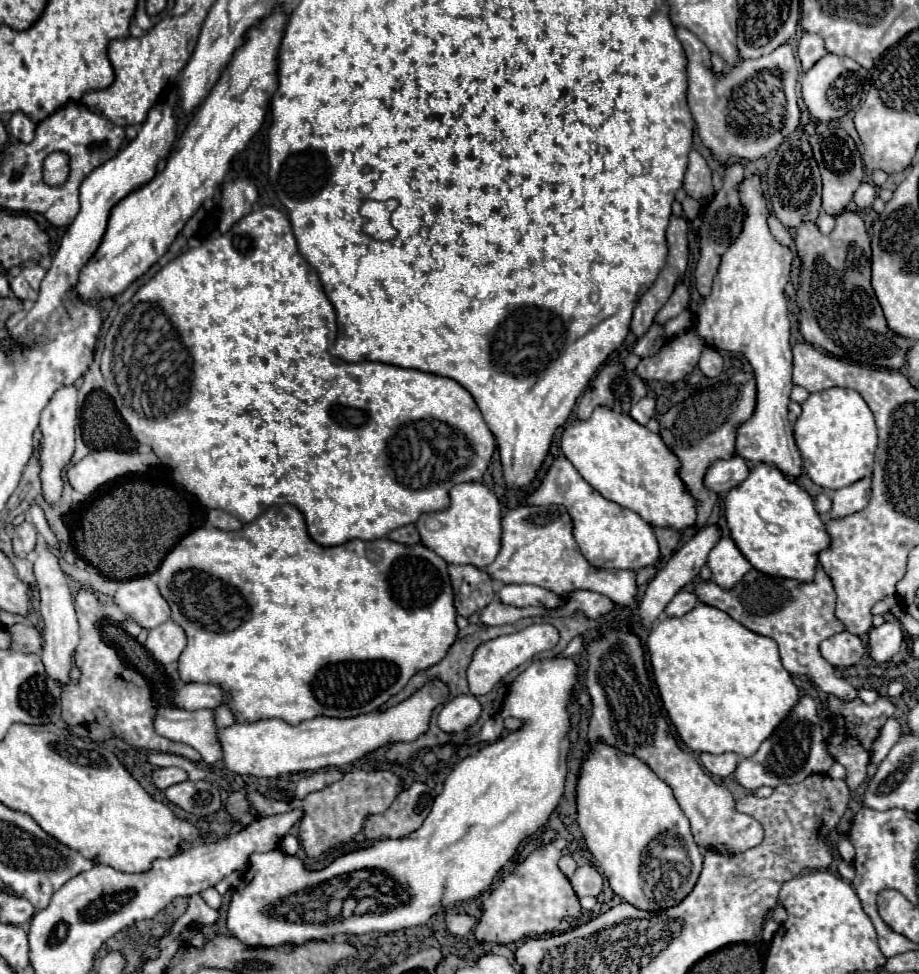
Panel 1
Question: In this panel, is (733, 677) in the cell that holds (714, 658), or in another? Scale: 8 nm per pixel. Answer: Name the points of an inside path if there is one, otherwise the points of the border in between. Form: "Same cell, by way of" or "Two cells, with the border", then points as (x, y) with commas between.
Same cell, by way of (716, 674)

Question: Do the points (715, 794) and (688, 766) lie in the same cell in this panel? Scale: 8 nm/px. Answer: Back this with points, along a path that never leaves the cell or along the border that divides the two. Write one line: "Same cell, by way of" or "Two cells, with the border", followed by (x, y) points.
Same cell, by way of (706, 796), (696, 788)

